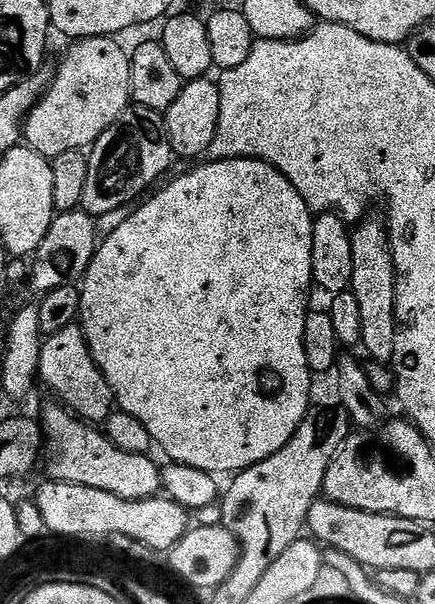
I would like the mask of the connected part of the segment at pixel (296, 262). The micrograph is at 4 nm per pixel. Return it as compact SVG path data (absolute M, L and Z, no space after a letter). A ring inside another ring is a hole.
M228 158L218 162L205 160L201 164L198 170L193 170L190 174L181 174L174 182L166 181L152 197L145 200L150 202L142 201L130 213L129 218L123 220L119 228L115 228L115 232L104 235L79 286L81 291L79 325L91 348L95 364L103 372L107 384L111 384L116 405L131 416L135 416L135 420L139 420L139 424L143 424L143 428L151 432L154 443L159 450L161 446L162 452L167 456L166 459L169 462L187 464L191 468L203 468L203 472L214 476L222 476L221 474L229 476L275 456L275 452L279 452L279 448L283 448L287 440L295 436L299 424L311 410L309 393L313 390L315 378L307 364L307 352L303 348L303 328L305 316L311 310L309 286L311 290L314 285L315 215L303 200L303 196L299 196L291 180L287 180L287 176L283 176L263 160Z

